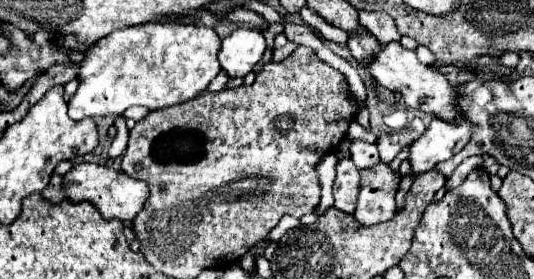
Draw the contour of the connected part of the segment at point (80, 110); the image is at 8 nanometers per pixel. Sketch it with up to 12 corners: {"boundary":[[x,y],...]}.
{"boundary":[[142,23],[94,43],[70,117],[180,105],[220,73],[210,27]]}

